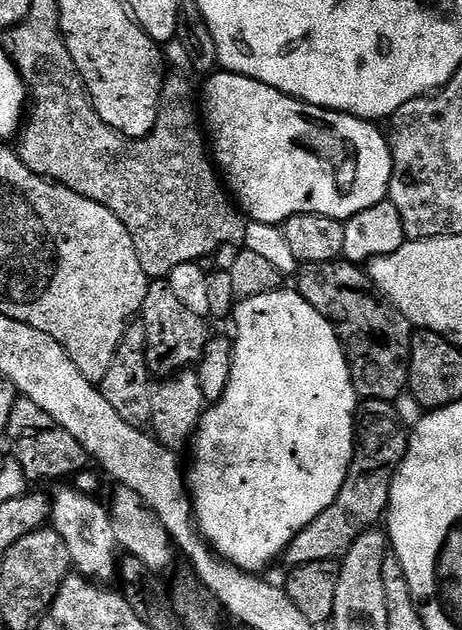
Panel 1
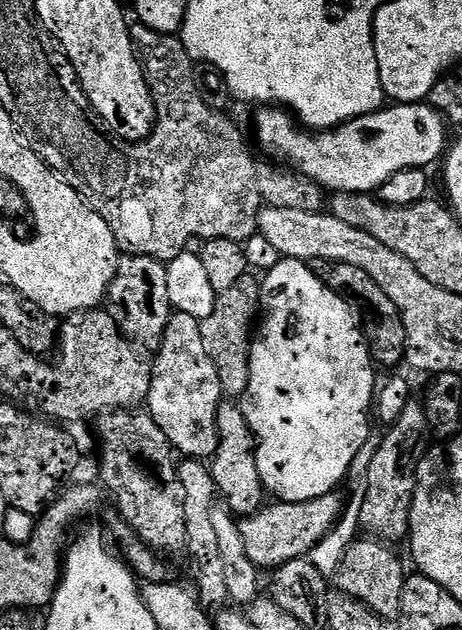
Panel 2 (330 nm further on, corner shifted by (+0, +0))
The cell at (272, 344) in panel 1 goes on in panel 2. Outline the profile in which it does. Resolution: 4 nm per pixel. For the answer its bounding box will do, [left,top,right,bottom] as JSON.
[242,258,378,504]

